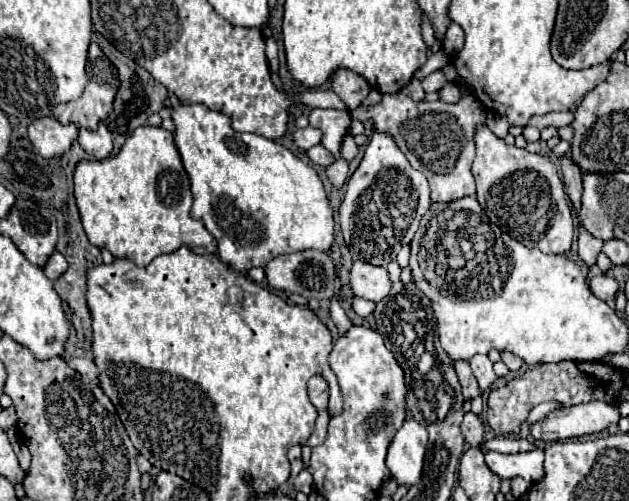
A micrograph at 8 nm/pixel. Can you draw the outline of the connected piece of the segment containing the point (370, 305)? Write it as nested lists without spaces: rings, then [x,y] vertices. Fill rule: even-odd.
[[[355,297],[355,299],[353,299],[353,309],[355,309],[357,315],[367,317],[369,313],[373,313],[375,303],[373,303],[373,301],[365,301],[365,299],[361,299],[361,297]]]

